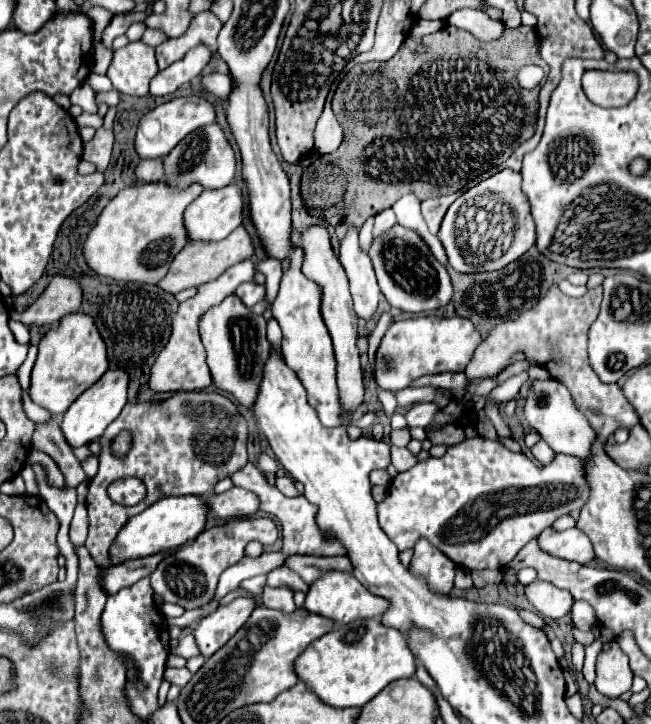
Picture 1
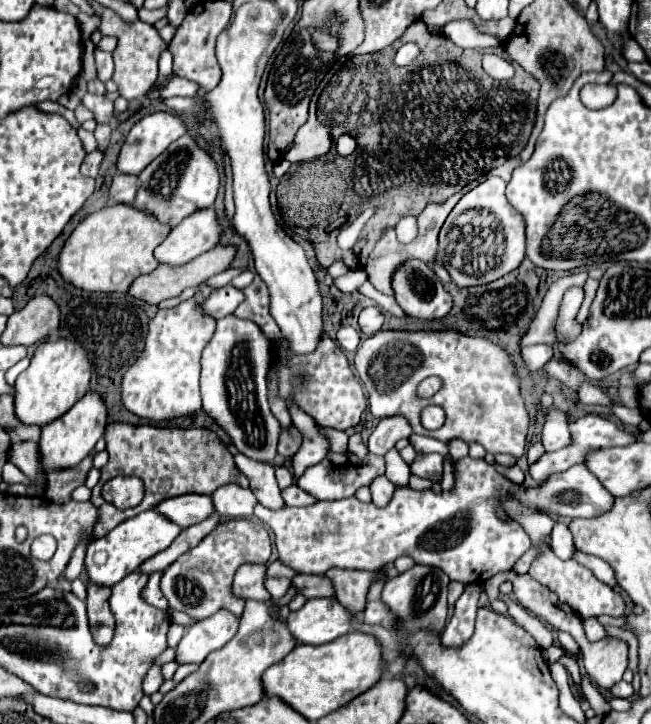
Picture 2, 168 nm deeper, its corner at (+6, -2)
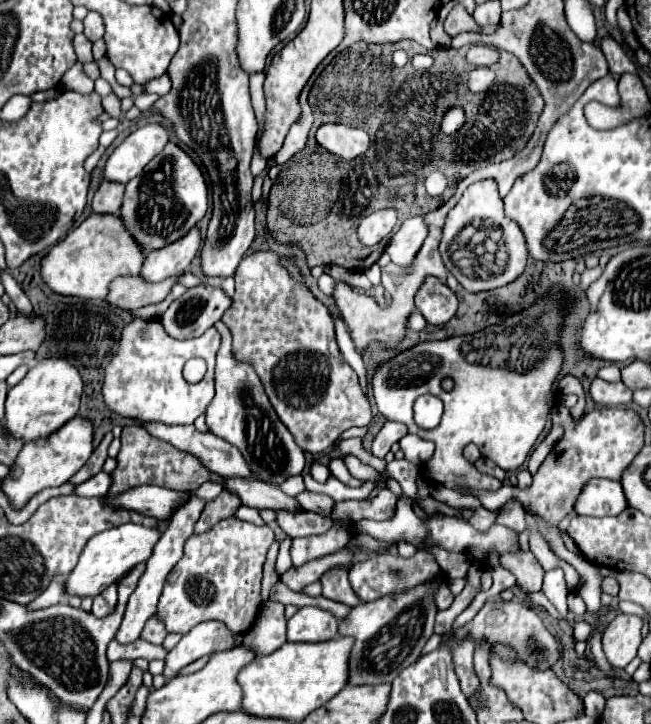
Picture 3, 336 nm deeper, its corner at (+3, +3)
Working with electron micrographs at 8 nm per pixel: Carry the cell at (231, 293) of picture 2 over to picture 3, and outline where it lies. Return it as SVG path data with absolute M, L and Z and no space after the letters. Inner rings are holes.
M201 283L175 299L167 313L159 317L159 323L163 325L165 333L175 339L193 339L203 335L205 329L213 327L229 305L231 297L227 297L221 287Z

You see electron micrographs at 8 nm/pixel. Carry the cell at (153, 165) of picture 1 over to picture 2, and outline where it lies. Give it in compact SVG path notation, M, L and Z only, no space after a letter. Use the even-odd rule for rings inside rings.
M118 174L110 186L110 202L132 204L136 198L136 186L138 186L138 176L132 178L132 174Z

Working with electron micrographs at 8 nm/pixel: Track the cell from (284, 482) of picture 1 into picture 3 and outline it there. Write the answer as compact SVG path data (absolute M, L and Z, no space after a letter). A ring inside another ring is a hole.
M311 491L299 493L297 501L301 503L303 509L311 509L313 513L319 513L319 515L325 515L325 517L331 517L331 511L333 511L333 505L335 505L333 499L323 497L319 493L311 493Z

